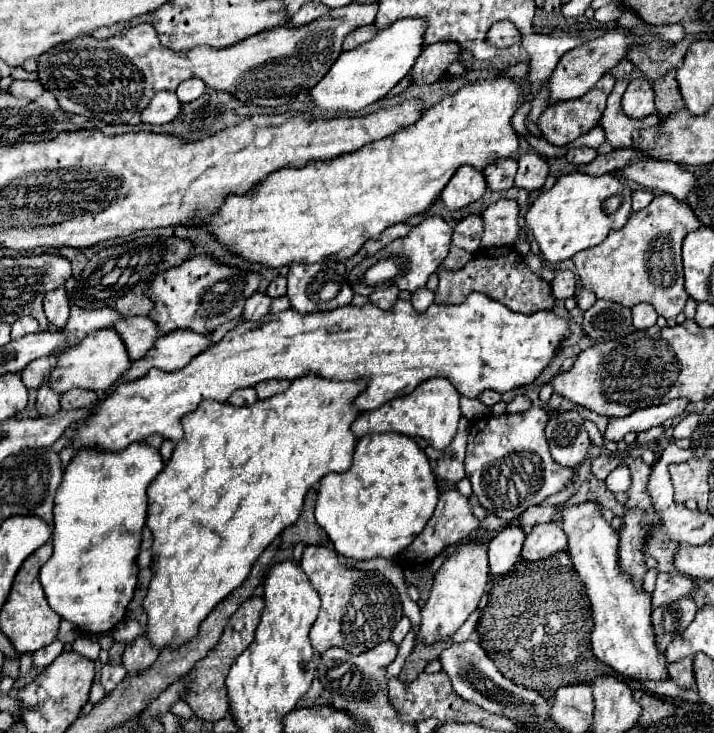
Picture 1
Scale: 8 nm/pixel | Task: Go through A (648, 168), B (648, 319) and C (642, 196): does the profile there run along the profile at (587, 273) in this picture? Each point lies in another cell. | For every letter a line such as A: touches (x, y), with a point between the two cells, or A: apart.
A: touches (671, 195)
B: touches (646, 303)
C: touches (646, 206)

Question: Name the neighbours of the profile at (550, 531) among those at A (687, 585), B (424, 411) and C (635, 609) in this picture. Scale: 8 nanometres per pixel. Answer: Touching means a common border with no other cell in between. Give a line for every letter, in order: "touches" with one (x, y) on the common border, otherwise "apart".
A: apart
B: apart
C: touches (565, 534)

